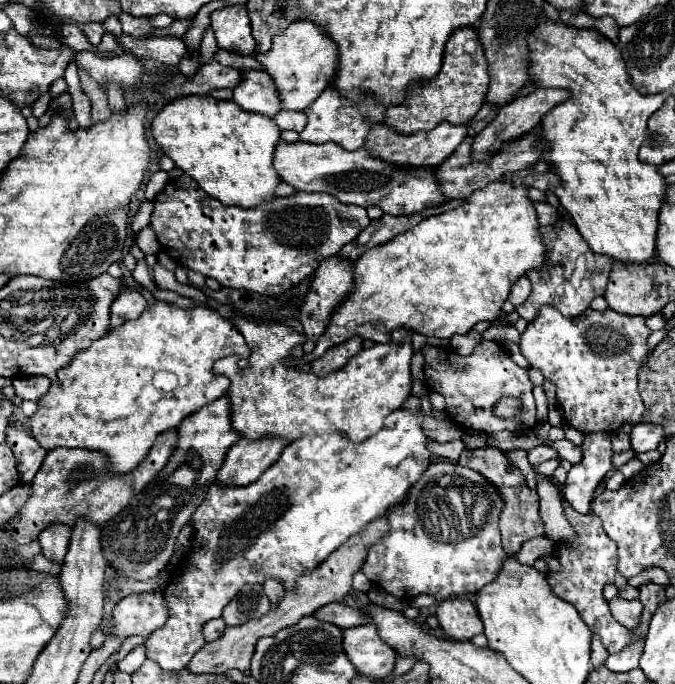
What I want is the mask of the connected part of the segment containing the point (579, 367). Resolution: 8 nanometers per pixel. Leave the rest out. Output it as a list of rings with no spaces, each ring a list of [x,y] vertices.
[[[542,306],[538,310],[538,316],[532,322],[528,322],[528,328],[520,338],[520,352],[530,362],[530,368],[538,368],[544,374],[544,378],[556,386],[558,404],[568,426],[580,430],[582,434],[610,430],[614,432],[626,422],[632,426],[638,424],[642,414],[646,412],[646,406],[642,404],[642,398],[638,394],[636,372],[640,368],[642,358],[648,352],[648,336],[650,330],[646,328],[642,316],[618,314],[614,310],[596,312],[588,308],[576,318],[566,318],[554,306]]]

